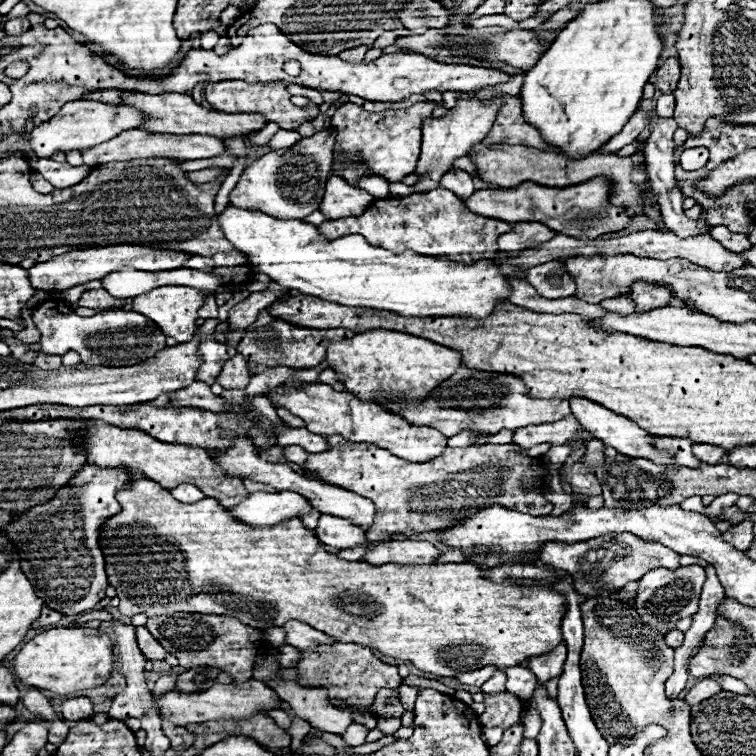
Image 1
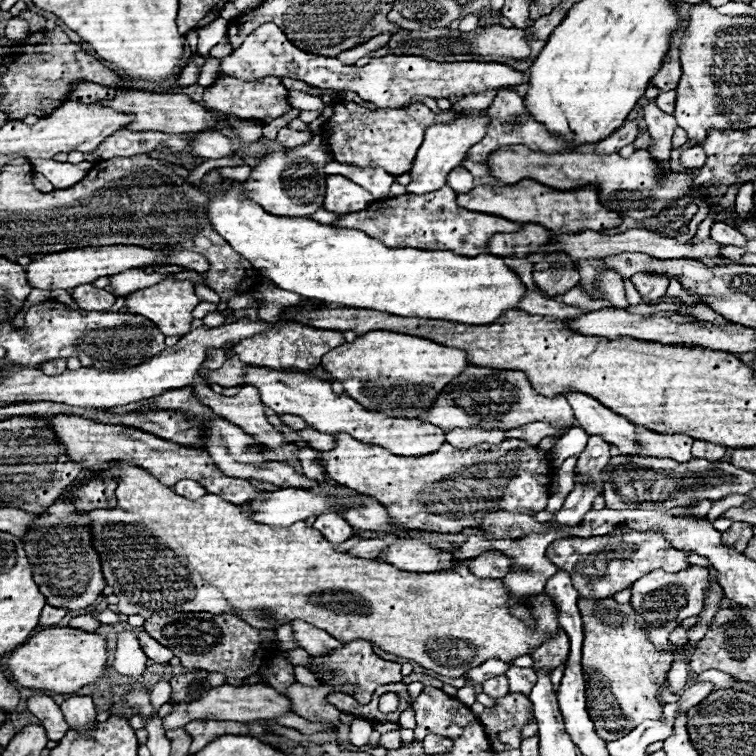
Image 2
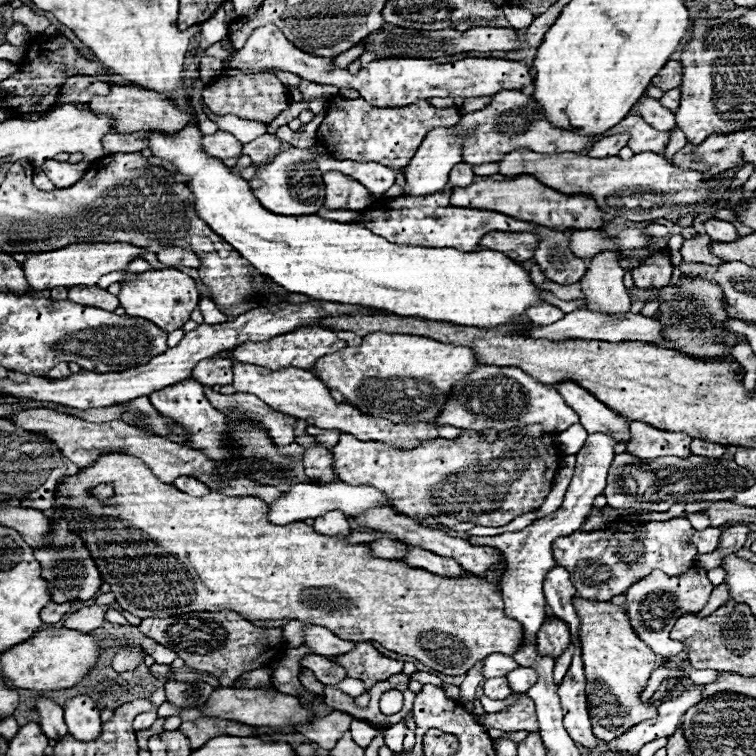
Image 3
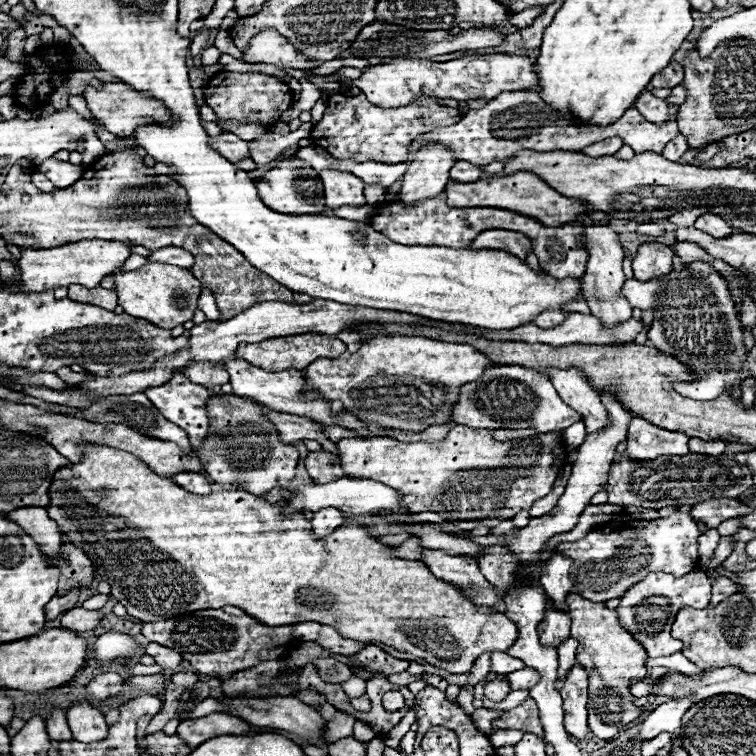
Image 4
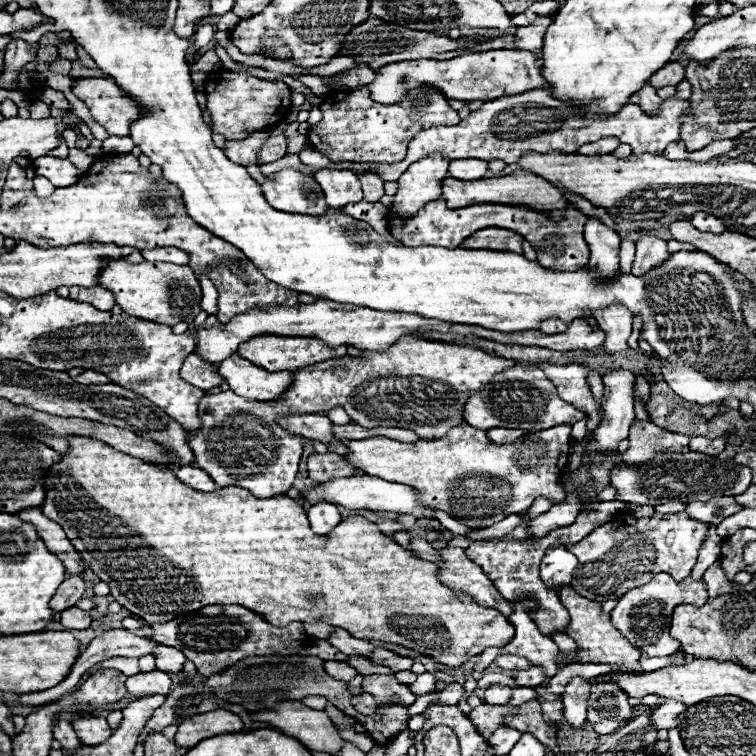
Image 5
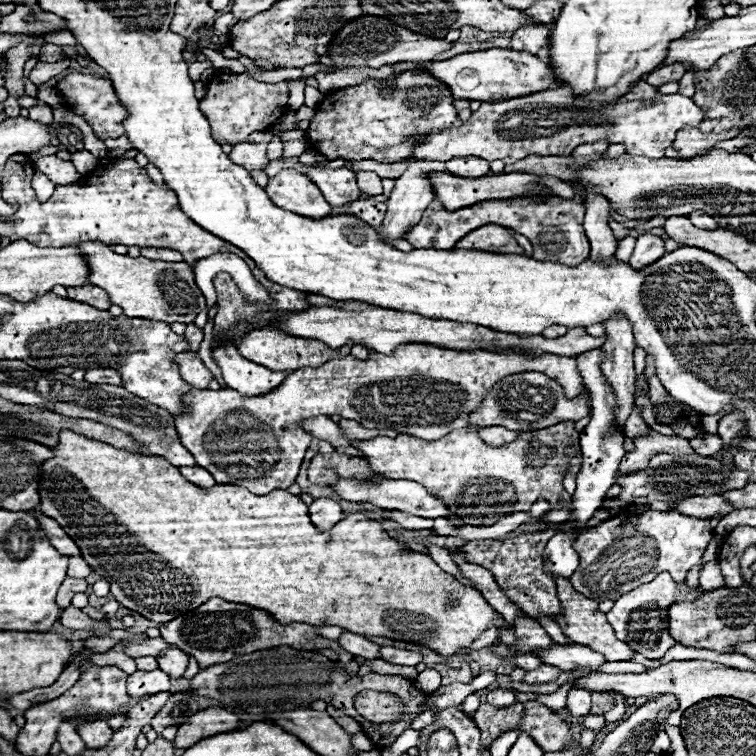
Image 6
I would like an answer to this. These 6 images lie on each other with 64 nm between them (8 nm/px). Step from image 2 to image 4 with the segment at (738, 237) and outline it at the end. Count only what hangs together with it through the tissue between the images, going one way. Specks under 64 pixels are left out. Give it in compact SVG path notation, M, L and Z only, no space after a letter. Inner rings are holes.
M702 214L702 216L698 216L694 226L698 230L704 230L704 232L716 236L716 238L724 238L724 236L730 236L734 232L730 224L726 224L720 216L714 216L714 214Z

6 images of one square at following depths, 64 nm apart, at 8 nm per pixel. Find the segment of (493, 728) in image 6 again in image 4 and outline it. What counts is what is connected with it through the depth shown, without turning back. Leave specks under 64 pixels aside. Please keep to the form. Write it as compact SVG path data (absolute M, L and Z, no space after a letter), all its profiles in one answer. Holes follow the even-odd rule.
M476 708L474 710L474 714L472 714L472 720L474 720L474 724L476 724L476 728L482 732L482 734L486 734L486 736L490 736L490 730L494 728L492 726L492 722L498 718L502 714L502 710L490 710L490 708Z

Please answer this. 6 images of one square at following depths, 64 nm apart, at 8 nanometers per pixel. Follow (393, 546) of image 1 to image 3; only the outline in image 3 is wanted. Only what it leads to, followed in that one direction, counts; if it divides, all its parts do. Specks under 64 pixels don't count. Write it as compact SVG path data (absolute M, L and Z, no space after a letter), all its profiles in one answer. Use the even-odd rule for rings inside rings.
M410 546L408 554L402 558L402 562L406 562L408 566L424 568L424 570L428 570L428 572L432 572L432 574L438 574L438 576L448 576L448 578L452 578L452 576L460 578L460 576L464 576L464 574L474 576L474 574L466 572L454 558L438 556L438 554L434 554L434 552L430 552L430 550L424 550L424 548L420 548L420 546Z

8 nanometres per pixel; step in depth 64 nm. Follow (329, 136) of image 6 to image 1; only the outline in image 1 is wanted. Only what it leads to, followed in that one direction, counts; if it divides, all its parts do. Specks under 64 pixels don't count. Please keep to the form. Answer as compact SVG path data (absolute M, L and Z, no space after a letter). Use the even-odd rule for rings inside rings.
M348 102L342 104L330 120L330 126L338 130L334 142L334 154L344 154L346 158L358 158L360 164L368 166L374 174L386 176L390 182L400 182L404 176L412 174L418 164L422 124L432 116L432 102L416 102L406 110L384 110L366 112L360 106Z

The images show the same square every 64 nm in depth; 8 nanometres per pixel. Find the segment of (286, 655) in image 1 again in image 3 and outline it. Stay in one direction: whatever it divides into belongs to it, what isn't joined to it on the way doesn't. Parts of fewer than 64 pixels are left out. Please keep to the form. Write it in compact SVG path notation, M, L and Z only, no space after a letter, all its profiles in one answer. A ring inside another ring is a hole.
M316 654L304 656L302 666L312 670L322 684L338 684L346 678L346 670L340 664L332 662L330 658L324 658L324 656L316 656Z

